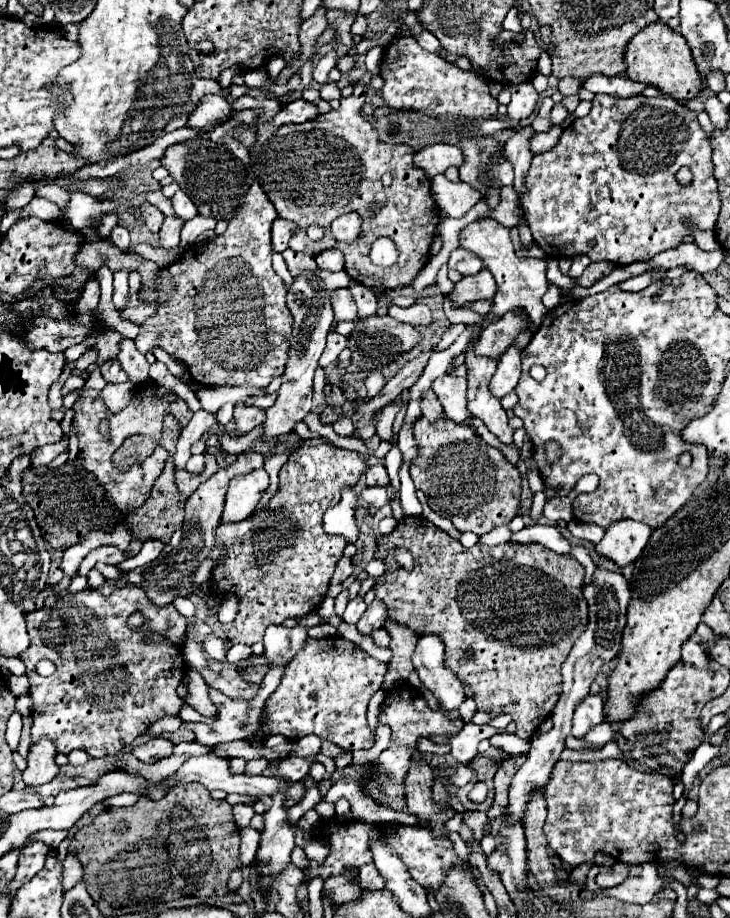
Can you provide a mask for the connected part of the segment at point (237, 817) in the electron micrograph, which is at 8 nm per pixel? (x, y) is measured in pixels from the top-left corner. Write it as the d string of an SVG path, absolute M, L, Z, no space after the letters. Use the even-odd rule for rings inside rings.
M239 804L232 806L234 821L239 829L248 827L255 812L253 807Z

